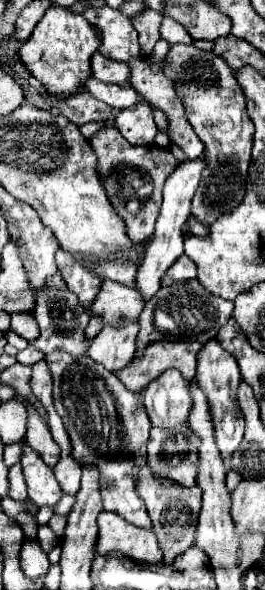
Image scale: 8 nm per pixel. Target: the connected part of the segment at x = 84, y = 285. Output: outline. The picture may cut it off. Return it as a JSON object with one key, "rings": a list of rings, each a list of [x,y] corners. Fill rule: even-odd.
{"rings":[[[62,249],[56,253],[56,263],[58,263],[58,269],[60,269],[64,281],[78,295],[80,303],[84,307],[88,303],[92,303],[94,297],[96,297],[96,293],[98,293],[98,289],[100,289],[102,279],[96,277],[96,275],[92,275],[86,267],[82,267],[72,255],[68,255]]]}

